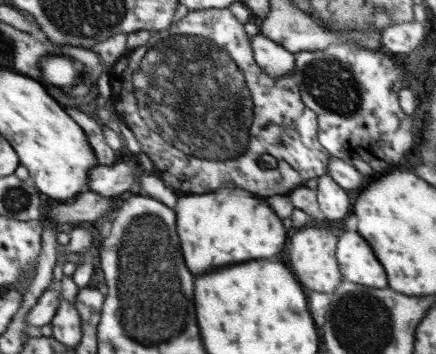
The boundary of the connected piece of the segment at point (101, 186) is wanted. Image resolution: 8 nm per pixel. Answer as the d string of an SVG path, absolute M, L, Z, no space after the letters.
M147 155L144 158L142 168L124 164L122 160L116 162L116 166L96 165L90 170L89 190L100 196L115 197L127 190L135 190L137 184L138 170L150 170L152 164Z

